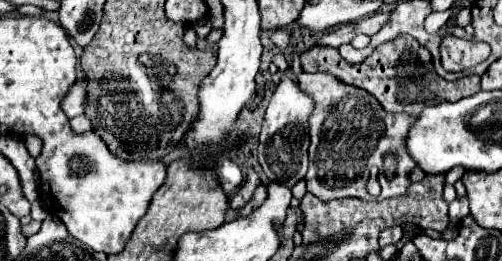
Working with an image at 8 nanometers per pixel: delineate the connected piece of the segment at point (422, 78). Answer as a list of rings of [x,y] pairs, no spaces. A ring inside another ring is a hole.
[[[401,34],[389,42],[379,44],[373,50],[373,54],[359,64],[345,62],[337,48],[311,46],[309,50],[301,52],[301,66],[303,66],[303,72],[325,72],[339,78],[345,84],[367,90],[371,96],[379,100],[385,112],[405,112],[409,116],[419,116],[419,110],[423,110],[423,106],[427,104],[455,102],[455,100],[473,96],[481,90],[481,80],[475,74],[459,78],[455,82],[443,80],[433,68],[429,50],[407,34]]]

